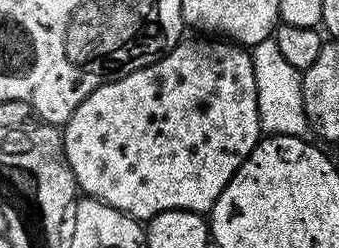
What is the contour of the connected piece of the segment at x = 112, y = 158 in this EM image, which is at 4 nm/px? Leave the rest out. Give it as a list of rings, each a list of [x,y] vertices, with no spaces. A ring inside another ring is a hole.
[[[213,36],[193,37],[197,38],[191,39],[190,42],[188,40],[178,42],[175,48],[171,48],[166,54],[161,55],[152,66],[144,66],[119,80],[95,88],[95,92],[91,92],[91,96],[87,96],[87,100],[83,100],[83,104],[79,104],[79,108],[75,108],[73,115],[65,121],[63,157],[65,163],[71,168],[77,181],[77,189],[82,195],[97,198],[103,204],[138,220],[148,220],[164,210],[190,210],[204,215],[212,210],[215,200],[219,200],[219,192],[223,192],[223,188],[227,188],[231,176],[235,176],[235,172],[243,164],[243,160],[247,160],[247,156],[251,156],[251,152],[263,137],[252,53],[246,47],[228,40],[218,40]]]

